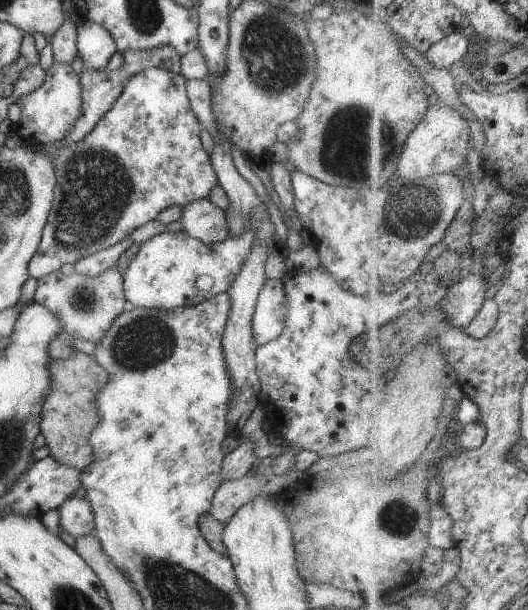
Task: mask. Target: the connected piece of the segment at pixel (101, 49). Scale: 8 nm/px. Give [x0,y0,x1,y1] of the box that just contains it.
[76,19,118,70]

